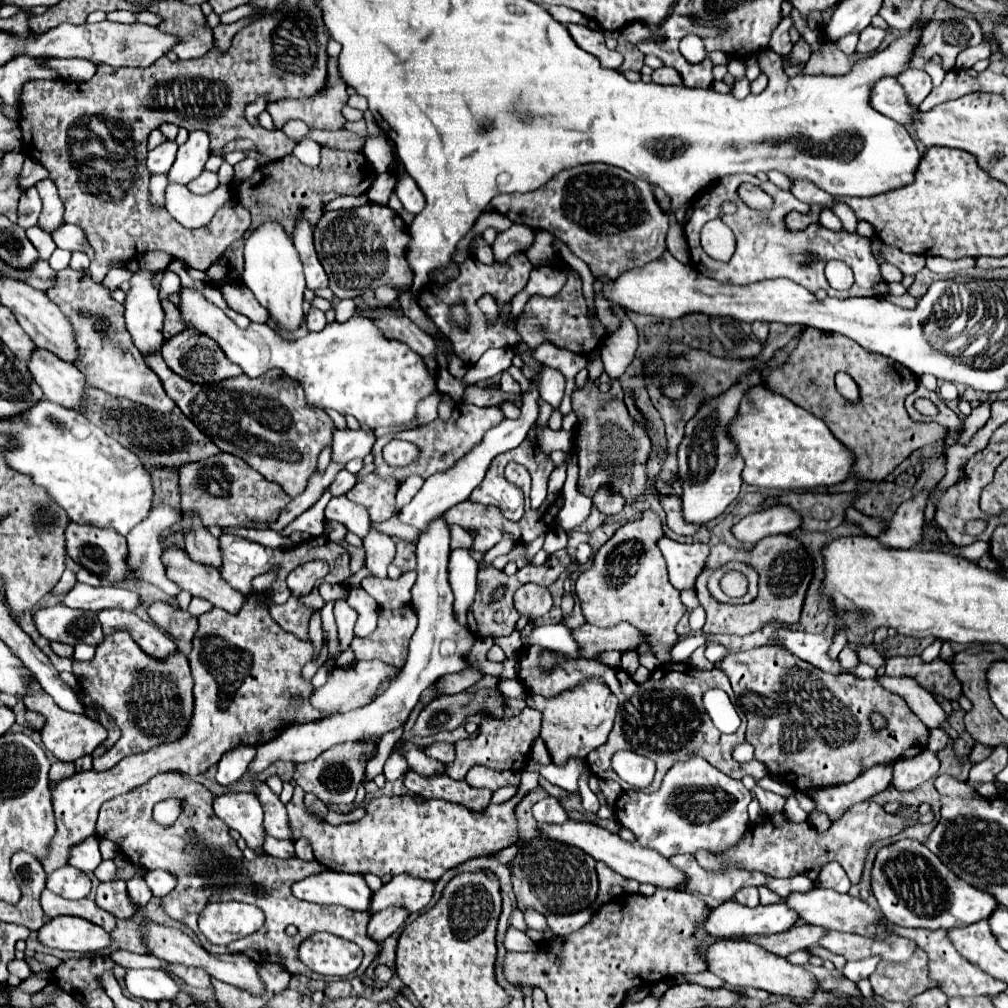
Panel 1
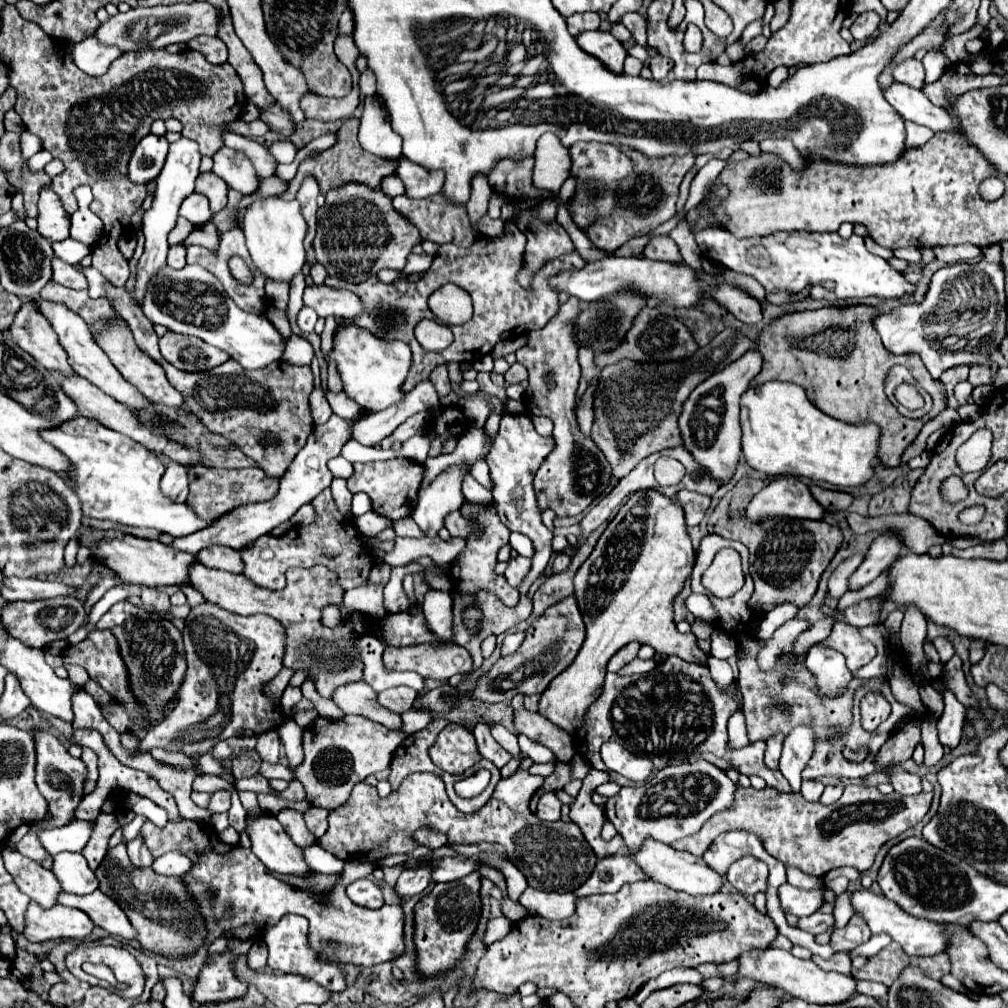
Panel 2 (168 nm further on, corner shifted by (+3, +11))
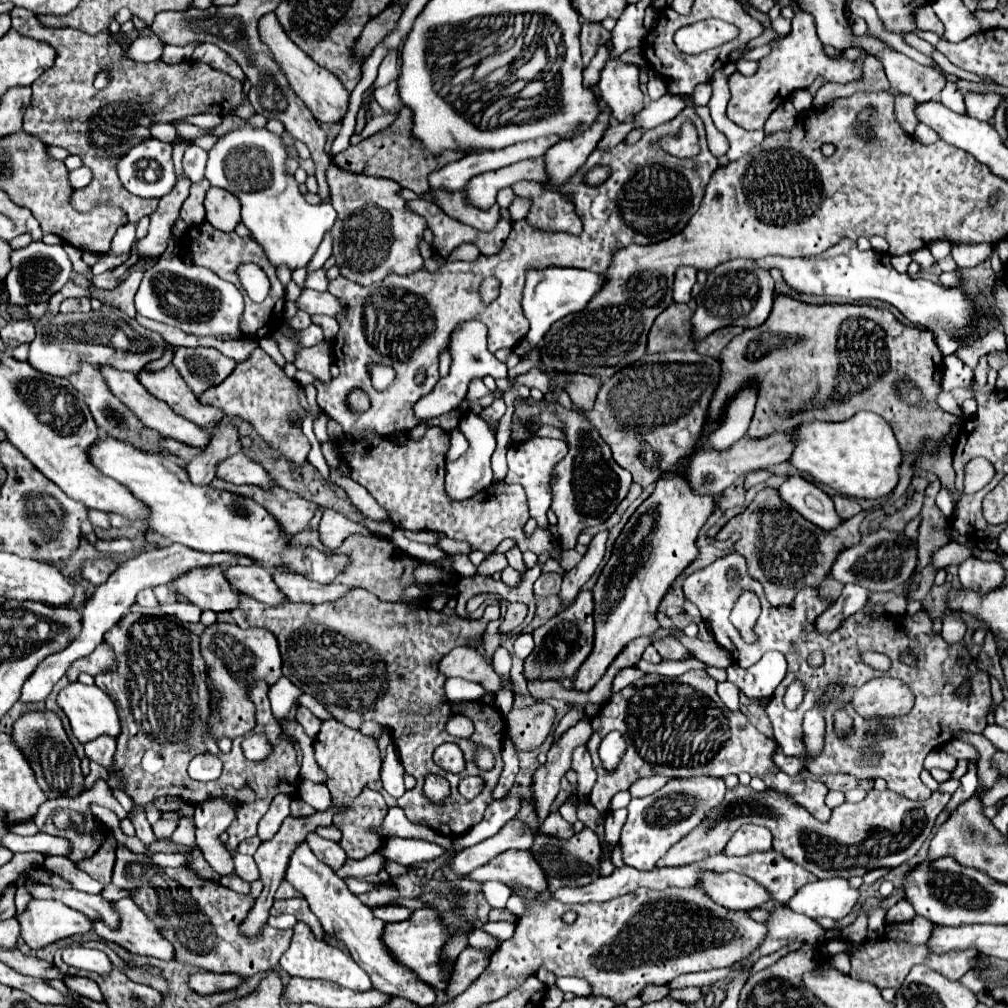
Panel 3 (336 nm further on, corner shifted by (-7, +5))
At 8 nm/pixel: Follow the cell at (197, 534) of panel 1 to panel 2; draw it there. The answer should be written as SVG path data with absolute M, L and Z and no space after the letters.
M207 548L197 558L207 568L225 570L225 572L231 572L231 574L243 574L241 554L233 552L231 548Z

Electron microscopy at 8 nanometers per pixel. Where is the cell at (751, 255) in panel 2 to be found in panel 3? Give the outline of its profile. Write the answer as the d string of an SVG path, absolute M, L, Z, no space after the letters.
M843 240L831 246L825 254L811 258L787 258L787 256L767 256L755 260L763 270L779 268L783 280L793 292L811 298L823 298L831 302L861 302L861 300L881 300L895 306L911 324L925 326L935 334L935 342L943 356L957 350L955 336L963 336L969 330L971 314L975 306L957 288L945 288L929 280L913 280L909 274L899 274L891 262L889 254L865 250L861 252L855 242Z

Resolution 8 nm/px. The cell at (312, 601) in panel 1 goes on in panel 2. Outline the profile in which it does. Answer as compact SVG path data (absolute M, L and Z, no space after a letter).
M325 488L325 492L315 496L311 504L317 514L315 522L307 526L293 526L281 538L265 534L259 540L255 540L249 548L241 550L241 558L245 560L245 576L253 580L255 584L265 586L269 590L283 590L287 568L291 566L311 568L311 566L323 564L329 570L337 572L339 584L345 586L345 590L365 586L369 580L369 572L375 564L373 550L361 542L355 530L355 524L337 510L337 504L331 496L331 488Z

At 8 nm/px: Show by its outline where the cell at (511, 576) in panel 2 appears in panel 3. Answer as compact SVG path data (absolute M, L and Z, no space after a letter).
M519 548L509 550L505 556L507 556L507 560L509 560L509 566L511 566L511 568L515 568L517 572L521 572L521 574L523 574L523 572L527 570L527 568L525 568L525 562L523 562L523 554L521 554L521 550L519 550Z

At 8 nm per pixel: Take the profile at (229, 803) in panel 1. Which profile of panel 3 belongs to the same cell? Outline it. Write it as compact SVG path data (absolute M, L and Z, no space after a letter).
M301 842L295 848L295 852L289 860L287 872L285 872L285 880L305 896L311 912L321 920L321 926L327 932L327 936L331 940L339 942L341 946L345 946L349 950L351 958L369 974L373 988L383 990L385 994L403 996L417 1006L429 1006L435 1002L433 988L427 986L423 980L419 980L405 966L399 966L393 960L393 956L389 954L387 946L381 940L385 924L373 916L371 908L367 908L357 896L353 896L349 892L345 882L329 866L325 866L323 862L319 862L315 858L315 854L307 846L307 842Z

